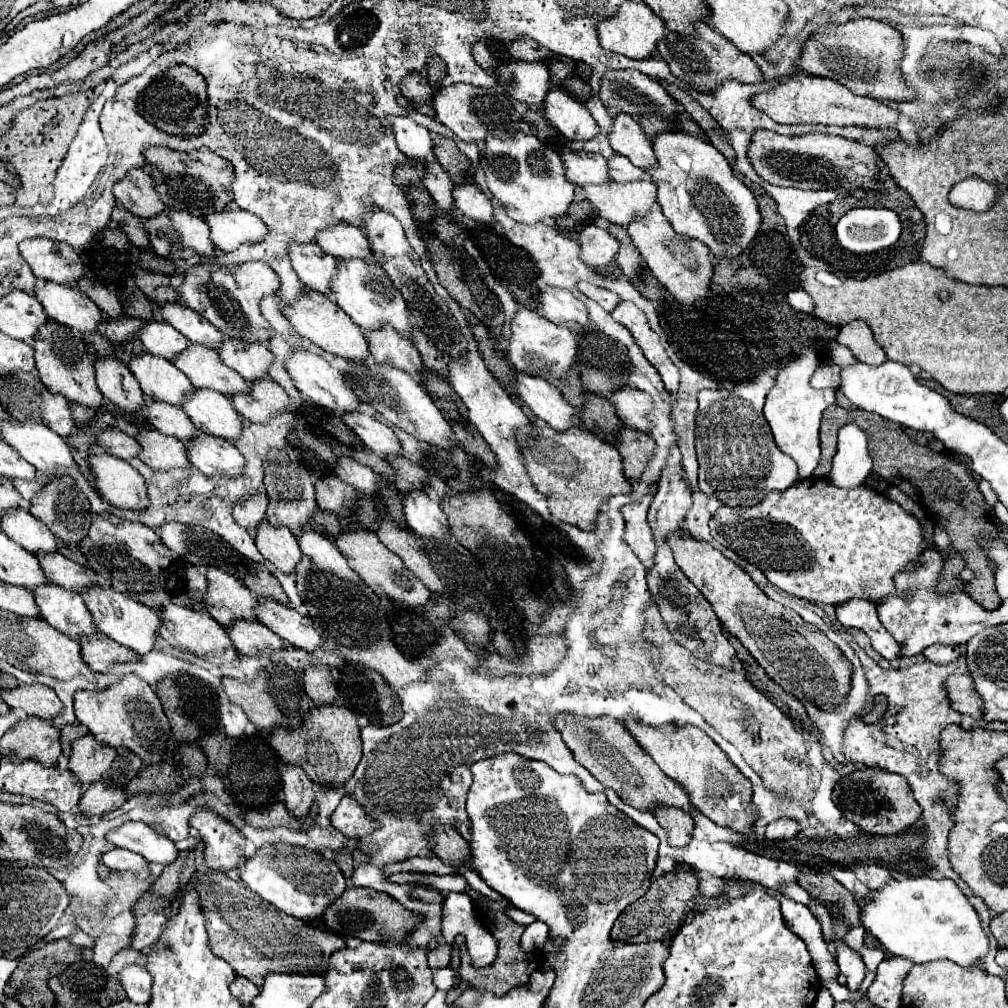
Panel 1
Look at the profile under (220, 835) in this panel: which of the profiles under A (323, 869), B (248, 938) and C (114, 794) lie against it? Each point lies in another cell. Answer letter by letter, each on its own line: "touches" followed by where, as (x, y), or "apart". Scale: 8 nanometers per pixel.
A: touches (244, 857)
B: touches (214, 870)
C: apart

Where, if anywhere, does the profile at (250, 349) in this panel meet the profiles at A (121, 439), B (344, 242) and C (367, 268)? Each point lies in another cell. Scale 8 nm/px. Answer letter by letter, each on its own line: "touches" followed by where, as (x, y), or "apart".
A: apart
B: apart
C: apart

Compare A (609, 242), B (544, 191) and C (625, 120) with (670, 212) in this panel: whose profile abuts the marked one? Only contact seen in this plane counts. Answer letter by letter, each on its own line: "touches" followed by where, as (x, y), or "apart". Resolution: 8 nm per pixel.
A: apart
B: apart
C: touches (654, 154)

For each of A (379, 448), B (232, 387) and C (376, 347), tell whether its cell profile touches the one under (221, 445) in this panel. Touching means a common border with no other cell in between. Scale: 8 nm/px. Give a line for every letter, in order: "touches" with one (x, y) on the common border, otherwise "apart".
A: apart
B: apart
C: apart

